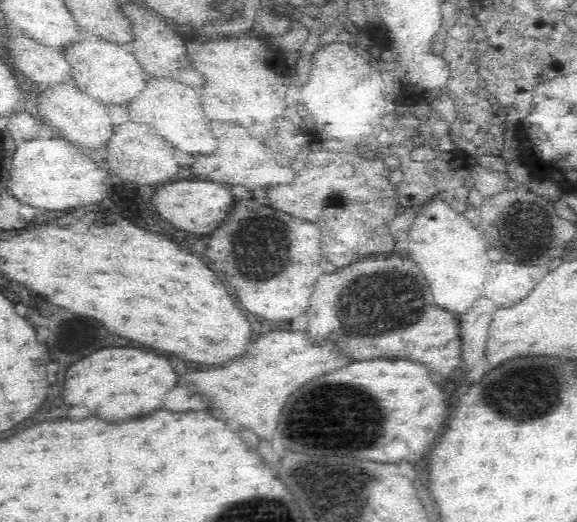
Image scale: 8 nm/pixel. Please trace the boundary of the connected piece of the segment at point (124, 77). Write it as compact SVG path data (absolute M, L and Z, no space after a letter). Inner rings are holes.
M90 36L88 40L84 38L80 46L72 46L72 50L66 52L66 60L71 66L73 85L78 86L90 98L98 98L98 102L102 104L112 104L112 106L128 104L148 84L142 66L130 52L108 42L100 42L98 36Z

